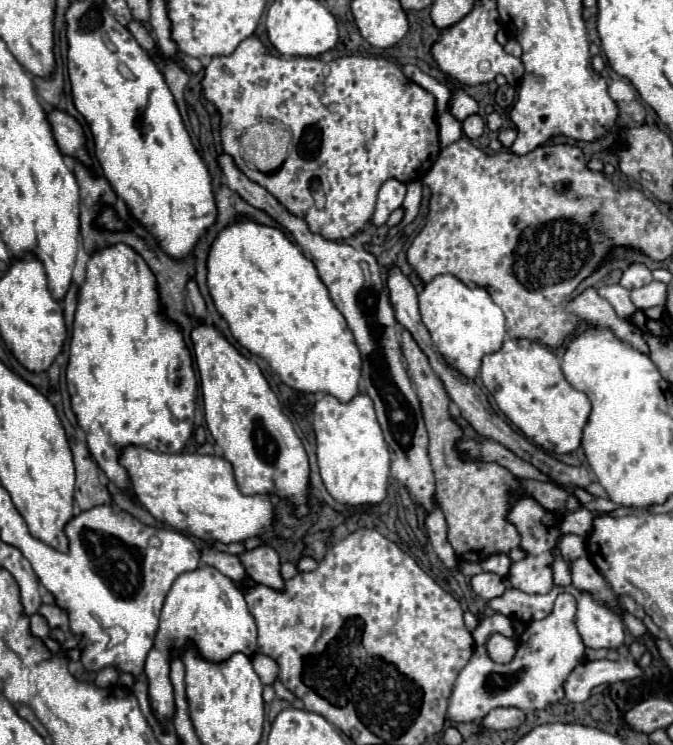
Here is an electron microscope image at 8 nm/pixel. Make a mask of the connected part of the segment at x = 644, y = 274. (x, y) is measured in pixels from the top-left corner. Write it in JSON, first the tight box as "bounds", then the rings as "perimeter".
{"bounds":[620,263,652,289],"perimeter":[[[630,263],[620,277],[620,285],[626,289],[636,289],[652,281],[652,273],[644,263]]]}

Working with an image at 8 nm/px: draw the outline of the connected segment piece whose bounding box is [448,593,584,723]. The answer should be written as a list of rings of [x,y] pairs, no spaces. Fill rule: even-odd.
[[[560,593],[552,613],[546,619],[530,621],[518,639],[518,651],[506,665],[494,663],[484,647],[476,647],[468,665],[460,671],[450,705],[448,717],[456,723],[482,719],[490,709],[516,707],[522,711],[544,709],[550,703],[564,699],[562,683],[570,671],[584,659],[584,643],[574,625],[576,601],[568,593]]]

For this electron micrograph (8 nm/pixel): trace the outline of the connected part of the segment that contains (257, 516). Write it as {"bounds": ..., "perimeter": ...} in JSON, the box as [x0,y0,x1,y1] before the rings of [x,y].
{"bounds":[120,445,274,543],"perimeter":[[[136,445],[120,451],[122,467],[130,477],[136,501],[158,521],[202,541],[236,543],[272,527],[274,509],[268,495],[242,495],[232,465],[224,457],[198,453],[156,453]]]}

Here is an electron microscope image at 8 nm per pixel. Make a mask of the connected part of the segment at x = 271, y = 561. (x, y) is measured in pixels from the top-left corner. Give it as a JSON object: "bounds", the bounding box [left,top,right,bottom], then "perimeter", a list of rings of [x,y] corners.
{"bounds":[240,545,284,589],"perimeter":[[[260,545],[252,551],[244,551],[240,555],[240,561],[246,569],[246,573],[262,585],[268,585],[272,589],[282,589],[284,579],[280,577],[280,561],[278,553],[270,545]]]}

